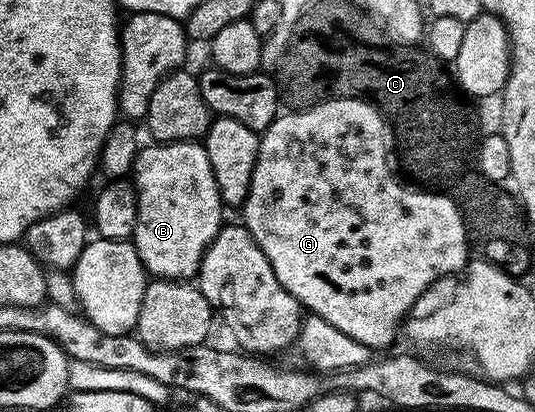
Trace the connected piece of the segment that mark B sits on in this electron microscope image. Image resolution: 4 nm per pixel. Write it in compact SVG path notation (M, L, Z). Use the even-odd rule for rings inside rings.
M168 141L165 143L150 143L147 149L146 146L139 148L132 170L132 184L135 191L138 192L136 227L134 228L132 240L142 260L142 266L146 268L147 274L164 281L184 281L193 278L198 272L204 251L210 246L212 239L218 234L219 229L224 224L224 218L222 218L224 206L216 187L216 175L212 175L212 163L208 163L205 144L198 141Z

